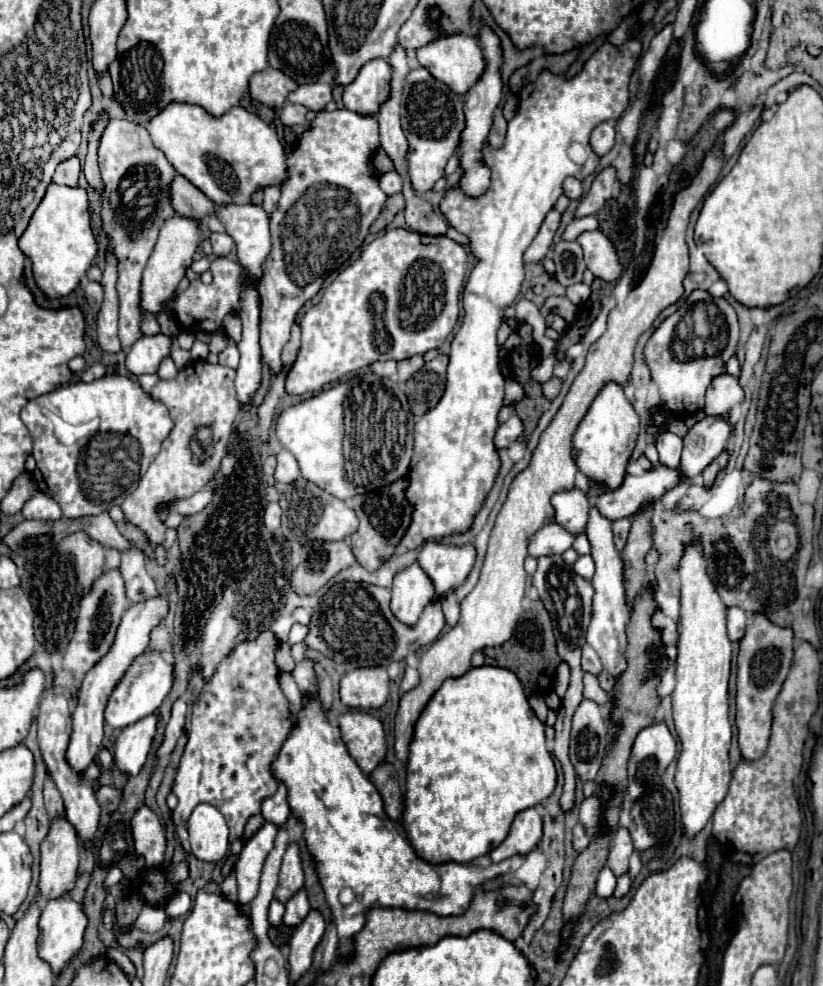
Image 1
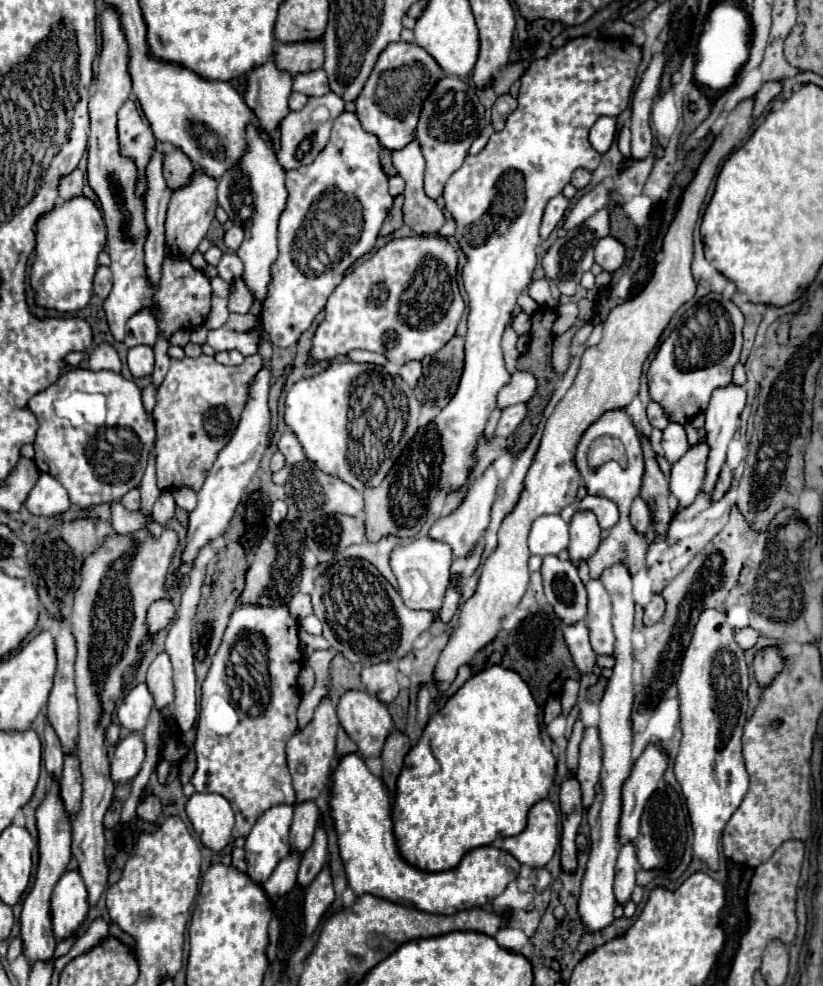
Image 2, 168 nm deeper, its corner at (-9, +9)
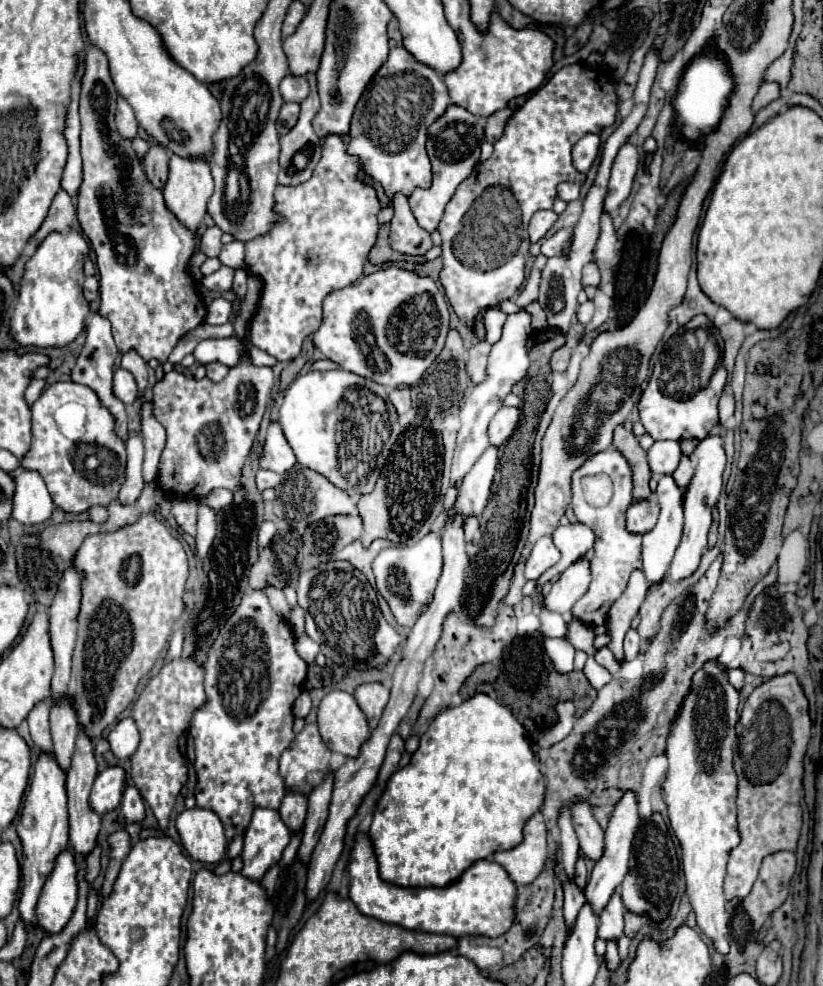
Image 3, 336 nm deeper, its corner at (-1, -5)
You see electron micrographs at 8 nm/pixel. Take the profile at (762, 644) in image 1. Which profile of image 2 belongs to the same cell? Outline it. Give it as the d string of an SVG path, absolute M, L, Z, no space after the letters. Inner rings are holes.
M777 645L763 647L755 653L753 673L761 689L769 687L775 681L775 677L783 671L783 667L785 667L785 657Z

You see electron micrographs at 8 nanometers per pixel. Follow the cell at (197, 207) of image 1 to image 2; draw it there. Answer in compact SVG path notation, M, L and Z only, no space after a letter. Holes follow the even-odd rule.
M173 149L171 153L165 155L163 175L165 175L169 189L177 191L177 189L185 187L191 181L193 173L195 173L195 167L189 161L189 157L185 157L185 153L181 153L181 149Z

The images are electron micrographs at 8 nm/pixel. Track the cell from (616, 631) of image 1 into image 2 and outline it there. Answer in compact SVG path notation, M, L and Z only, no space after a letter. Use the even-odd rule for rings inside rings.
M625 563L611 565L601 573L599 581L605 585L607 593L611 595L613 603L613 633L615 633L615 667L613 675L607 681L603 699L599 701L601 709L601 721L599 721L599 735L603 743L603 769L601 769L601 791L595 795L593 805L587 809L587 819L591 827L591 853L587 861L587 871L581 885L581 899L579 899L579 915L589 931L599 931L607 927L613 921L613 877L615 877L615 863L619 855L619 821L621 821L621 787L625 779L629 777L633 769L631 759L631 739L633 739L633 721L631 721L631 709L633 709L633 689L631 689L631 677L633 677L633 599L631 599L631 581L633 575L629 573L629 567Z

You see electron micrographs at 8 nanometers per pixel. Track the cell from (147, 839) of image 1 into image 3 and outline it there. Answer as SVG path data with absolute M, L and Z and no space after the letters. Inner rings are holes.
M125 785L123 799L121 799L121 813L125 823L135 823L145 817L145 805L139 791L133 785Z

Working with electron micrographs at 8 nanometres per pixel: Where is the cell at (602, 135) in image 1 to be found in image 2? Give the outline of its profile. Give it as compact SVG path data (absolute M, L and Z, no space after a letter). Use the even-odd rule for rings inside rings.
M599 117L589 133L589 143L593 145L593 149L599 153L607 153L611 143L615 141L615 129L617 121L613 117Z

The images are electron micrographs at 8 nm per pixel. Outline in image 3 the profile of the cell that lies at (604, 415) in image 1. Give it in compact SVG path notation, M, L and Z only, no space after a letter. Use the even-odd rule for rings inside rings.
M601 451L573 473L573 501L571 507L575 511L575 517L579 523L585 523L595 533L595 545L593 545L593 559L589 561L591 569L591 585L589 591L575 603L571 609L571 617L577 621L583 621L591 627L607 623L607 613L611 605L621 597L621 593L627 587L629 575L633 569L641 569L641 535L633 535L625 527L625 511L631 505L631 469L625 457L619 451ZM605 473L613 481L613 497L603 507L589 507L589 503L581 503L581 479L587 475L599 475Z

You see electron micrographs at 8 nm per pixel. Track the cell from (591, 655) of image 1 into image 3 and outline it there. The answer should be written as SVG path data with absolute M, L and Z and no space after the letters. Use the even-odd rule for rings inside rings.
M607 647L599 649L599 651L597 651L597 655L595 655L595 659L597 659L597 663L599 663L599 665L603 665L609 673L619 671L619 667L621 667L621 661L617 661L617 659L615 659L615 655L611 653L611 649L607 649Z

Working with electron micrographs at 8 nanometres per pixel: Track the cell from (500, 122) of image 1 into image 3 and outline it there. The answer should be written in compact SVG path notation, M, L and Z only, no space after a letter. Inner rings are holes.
M501 109L501 111L493 113L493 115L487 119L487 127L485 127L485 139L487 139L487 141L495 143L495 141L501 137L503 127L505 127L509 115L511 115L511 109Z

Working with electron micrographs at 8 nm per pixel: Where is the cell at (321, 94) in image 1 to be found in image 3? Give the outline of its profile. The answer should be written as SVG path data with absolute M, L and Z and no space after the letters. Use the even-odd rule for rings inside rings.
M289 73L289 75L281 81L281 95L283 95L285 101L301 103L301 101L309 95L309 83L307 83L307 79Z

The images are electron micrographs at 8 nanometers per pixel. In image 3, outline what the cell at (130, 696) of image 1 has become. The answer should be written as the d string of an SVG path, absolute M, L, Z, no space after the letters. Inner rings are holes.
M131 717L121 719L121 721L111 729L107 741L109 741L111 751L113 751L113 755L115 755L117 759L121 759L121 761L123 761L123 759L129 759L129 757L135 753L137 745L139 745L139 731L137 731L137 727L135 727L135 721L133 721Z

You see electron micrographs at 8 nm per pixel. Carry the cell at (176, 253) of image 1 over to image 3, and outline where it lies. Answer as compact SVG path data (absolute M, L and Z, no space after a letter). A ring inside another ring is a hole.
M171 153L169 159L169 179L163 187L165 203L167 207L177 215L177 219L191 231L197 231L197 227L203 221L203 215L207 213L207 201L213 195L213 177L209 169L209 161L205 157L201 159L189 159Z

